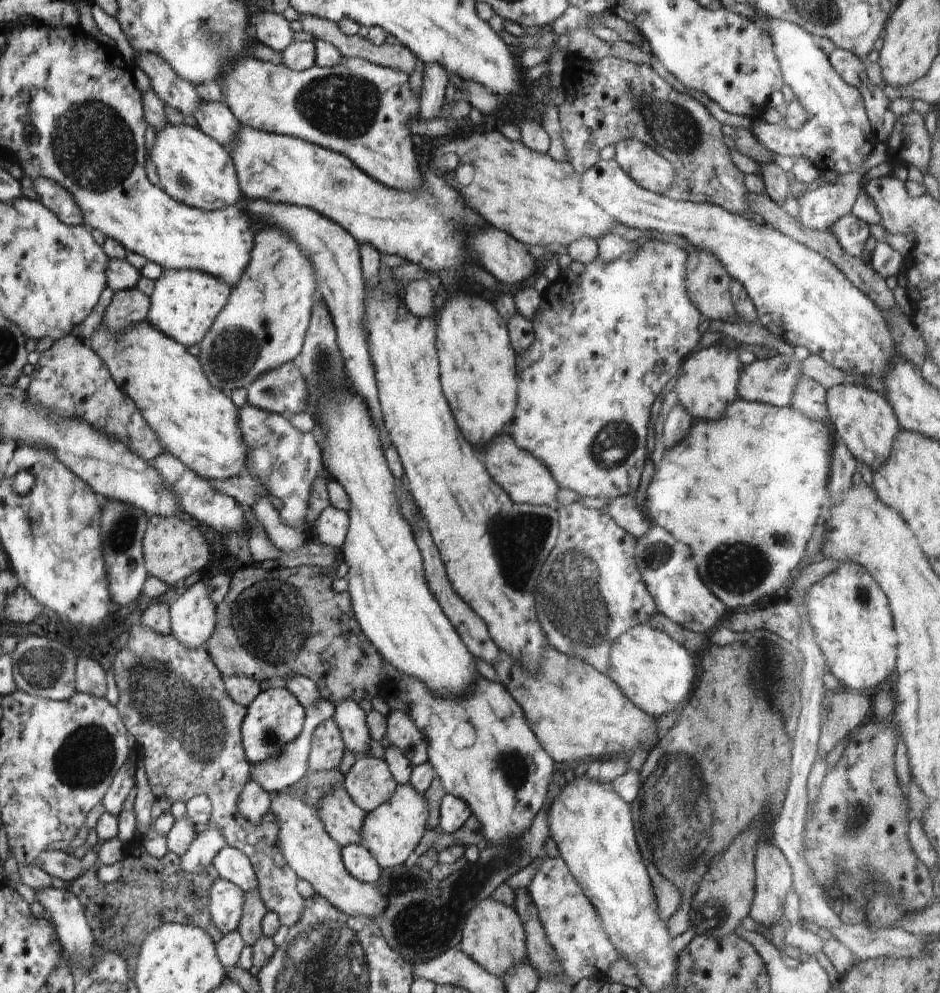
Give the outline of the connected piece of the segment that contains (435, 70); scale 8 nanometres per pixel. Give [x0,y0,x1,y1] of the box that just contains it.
[419,64,449,121]

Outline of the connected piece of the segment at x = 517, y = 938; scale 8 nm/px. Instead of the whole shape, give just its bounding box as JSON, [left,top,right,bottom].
[459,896,528,977]

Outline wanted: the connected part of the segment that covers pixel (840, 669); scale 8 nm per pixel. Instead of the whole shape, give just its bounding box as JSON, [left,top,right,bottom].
[805,563,896,694]

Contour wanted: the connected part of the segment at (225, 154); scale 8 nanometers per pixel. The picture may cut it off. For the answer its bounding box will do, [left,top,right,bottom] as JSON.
[148,123,242,211]

